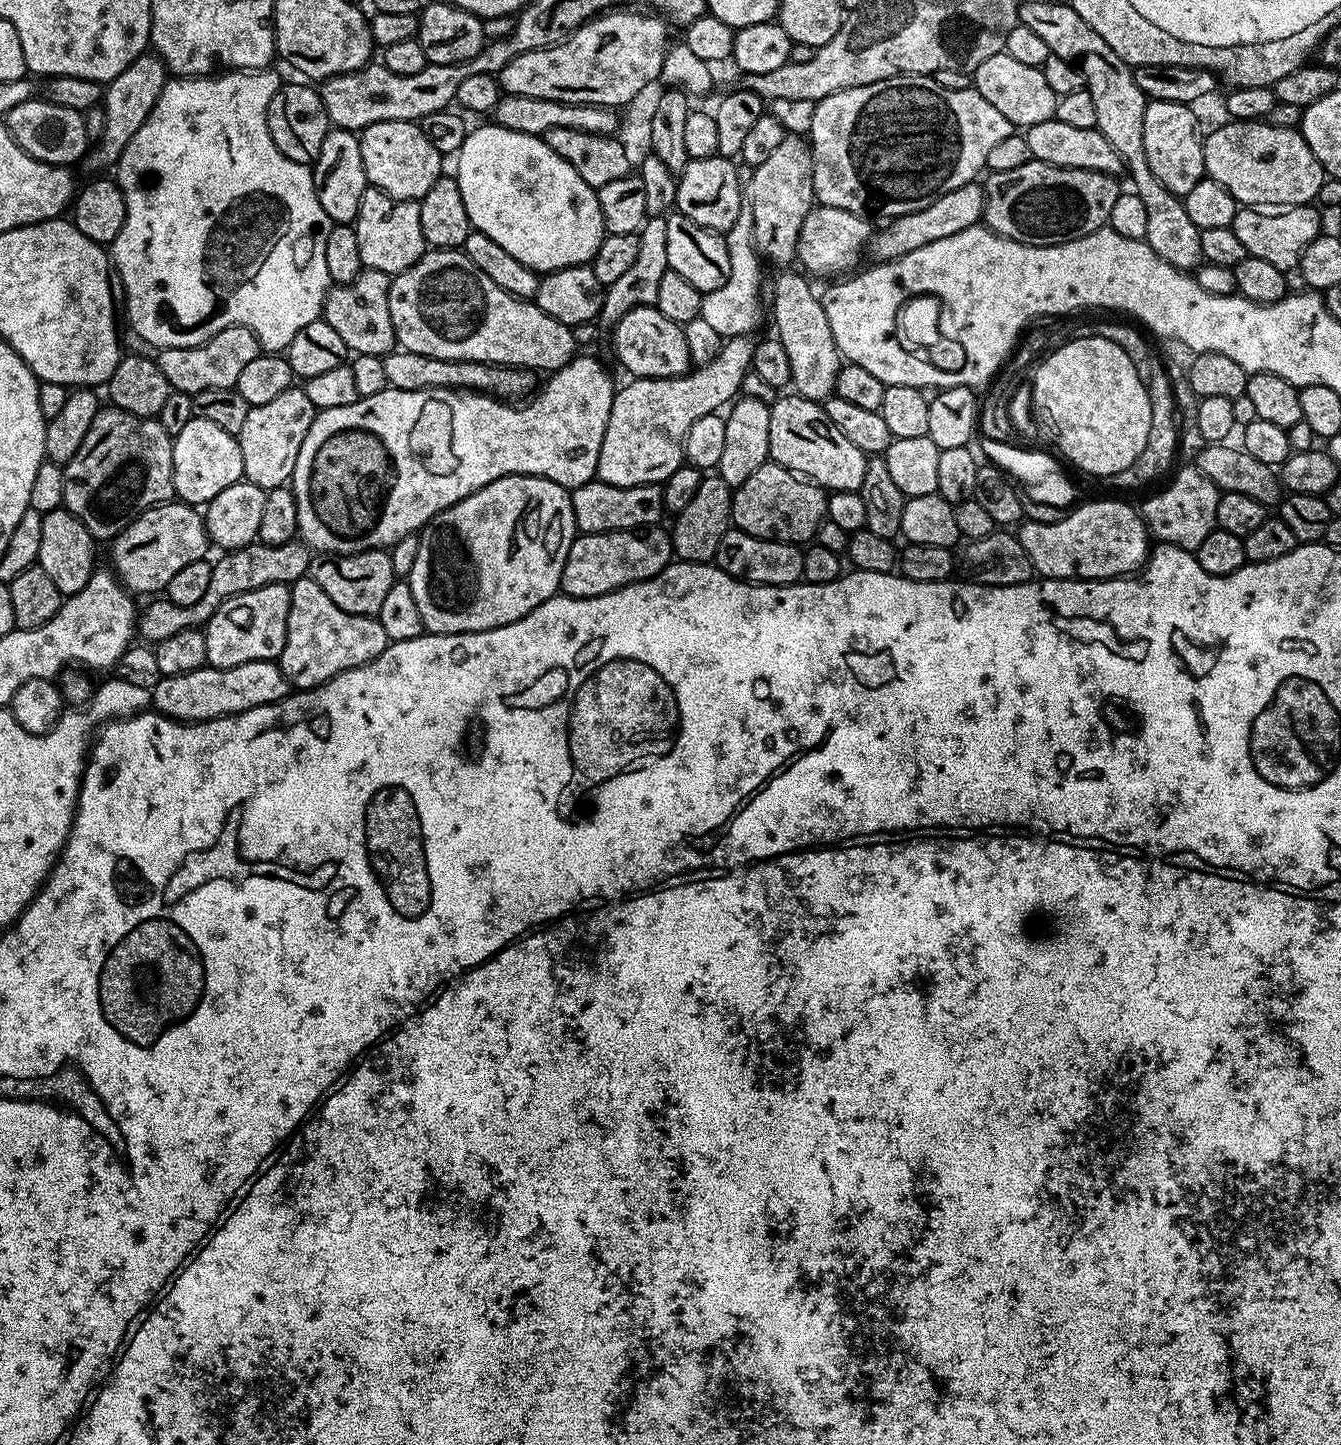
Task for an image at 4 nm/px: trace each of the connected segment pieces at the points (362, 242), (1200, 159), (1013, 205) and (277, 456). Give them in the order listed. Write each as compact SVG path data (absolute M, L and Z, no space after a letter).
M369 186L362 194L354 227L358 238L358 254L362 254L364 268L395 274L414 266L414 262L421 260L426 251L418 200L396 200L380 188Z
M1149 100L1146 106L1146 114L1144 115L1146 162L1150 166L1150 170L1154 170L1158 182L1162 182L1162 186L1166 186L1166 190L1170 190L1175 196L1181 198L1186 194L1190 194L1190 190L1194 190L1194 186L1198 186L1198 182L1205 179L1206 176L1204 170L1205 133L1200 132L1200 124L1196 121L1196 116L1192 112L1195 111L1186 104Z
M1028 160L1022 166L1018 166L1014 170L1002 170L1001 172L993 172L987 177L988 181L983 181L984 189L984 215L983 223L991 228L1000 236L1010 238L1019 244L1033 244L1034 246L1050 246L1051 244L1068 244L1071 240L1077 240L1083 236L1088 236L1092 232L1097 232L1102 227L1107 225L1110 218L1110 210L1114 206L1114 202L1118 202L1122 191L1122 185L1119 184L1119 179L1116 176L1107 176L1105 172L1095 172L1094 170L1082 170L1081 168L1059 168L1053 164L1047 164L1041 160Z
M300 386L282 390L278 398L271 402L262 402L262 406L249 407L246 423L238 437L244 479L265 490L285 487L292 479L294 462L298 462L298 450L302 450L306 430L310 430L317 411Z

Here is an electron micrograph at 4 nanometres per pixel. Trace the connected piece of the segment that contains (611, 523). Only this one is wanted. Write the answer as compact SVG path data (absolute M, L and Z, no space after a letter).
M599 478L571 489L572 509L577 529L581 533L618 532L621 530L640 530L645 526L661 523L660 516L665 515L664 489L658 484L642 486L610 486L603 484Z

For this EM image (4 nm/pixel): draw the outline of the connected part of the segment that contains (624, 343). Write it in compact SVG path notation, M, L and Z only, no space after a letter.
M654 306L635 308L617 320L612 332L612 348L620 364L632 378L674 378L684 376L693 367L690 350L686 350L686 338L681 325L670 322Z

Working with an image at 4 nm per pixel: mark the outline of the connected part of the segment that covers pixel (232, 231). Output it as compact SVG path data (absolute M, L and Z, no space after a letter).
M271 67L259 70L224 70L211 76L169 79L162 94L158 94L158 102L154 102L154 110L150 110L146 122L142 122L138 134L130 138L126 150L115 165L114 179L124 191L126 222L122 222L118 238L112 240L110 260L114 265L119 287L120 284L124 287L128 320L132 323L133 330L146 343L153 344L153 349L198 346L230 326L242 326L254 333L265 353L280 354L288 349L290 342L294 342L294 334L298 334L302 326L310 326L310 322L321 319L324 299L330 287L326 270L326 238L330 221L326 210L322 210L322 202L318 202L318 194L312 181L312 168L286 158L286 154L282 154L278 146L274 146L274 138L270 138L268 103L282 83L282 77L272 71Z

